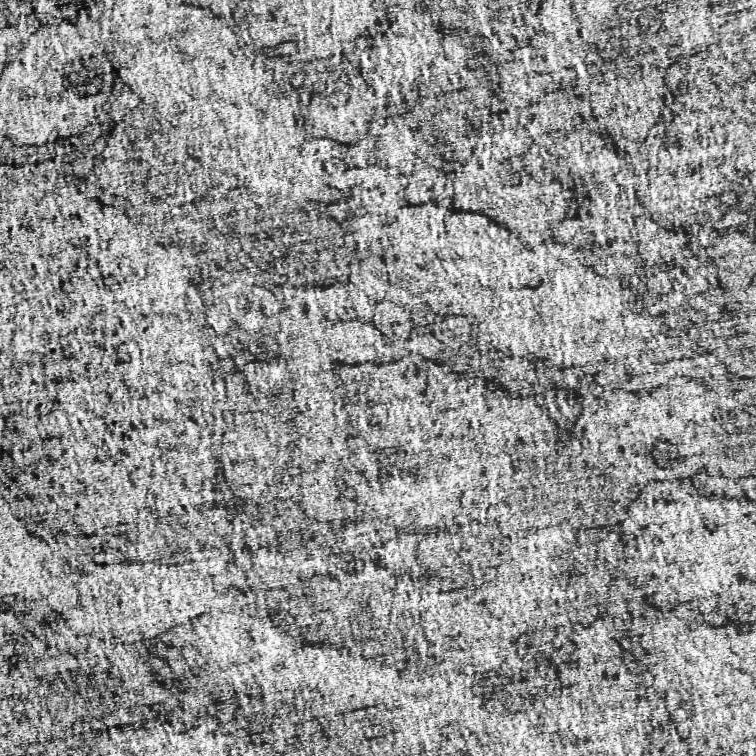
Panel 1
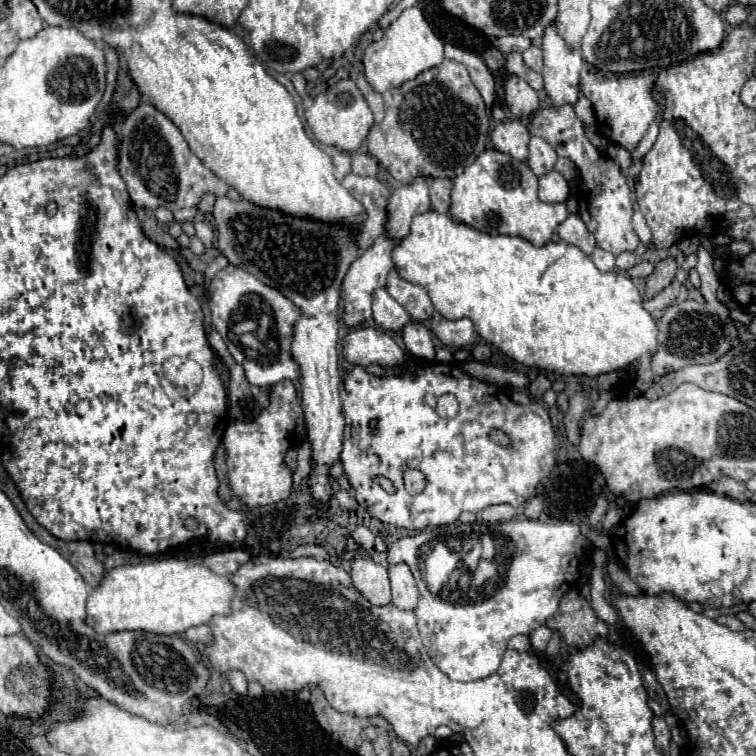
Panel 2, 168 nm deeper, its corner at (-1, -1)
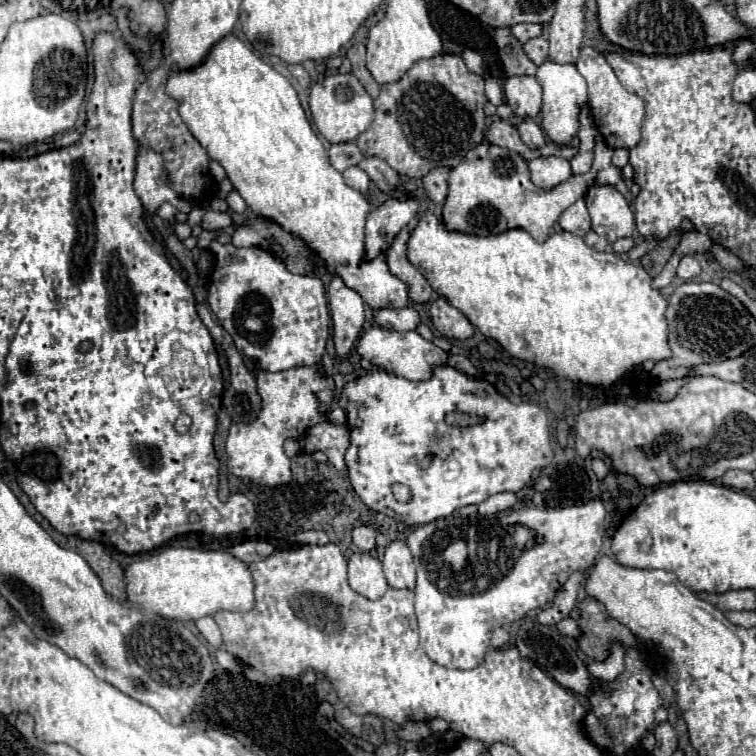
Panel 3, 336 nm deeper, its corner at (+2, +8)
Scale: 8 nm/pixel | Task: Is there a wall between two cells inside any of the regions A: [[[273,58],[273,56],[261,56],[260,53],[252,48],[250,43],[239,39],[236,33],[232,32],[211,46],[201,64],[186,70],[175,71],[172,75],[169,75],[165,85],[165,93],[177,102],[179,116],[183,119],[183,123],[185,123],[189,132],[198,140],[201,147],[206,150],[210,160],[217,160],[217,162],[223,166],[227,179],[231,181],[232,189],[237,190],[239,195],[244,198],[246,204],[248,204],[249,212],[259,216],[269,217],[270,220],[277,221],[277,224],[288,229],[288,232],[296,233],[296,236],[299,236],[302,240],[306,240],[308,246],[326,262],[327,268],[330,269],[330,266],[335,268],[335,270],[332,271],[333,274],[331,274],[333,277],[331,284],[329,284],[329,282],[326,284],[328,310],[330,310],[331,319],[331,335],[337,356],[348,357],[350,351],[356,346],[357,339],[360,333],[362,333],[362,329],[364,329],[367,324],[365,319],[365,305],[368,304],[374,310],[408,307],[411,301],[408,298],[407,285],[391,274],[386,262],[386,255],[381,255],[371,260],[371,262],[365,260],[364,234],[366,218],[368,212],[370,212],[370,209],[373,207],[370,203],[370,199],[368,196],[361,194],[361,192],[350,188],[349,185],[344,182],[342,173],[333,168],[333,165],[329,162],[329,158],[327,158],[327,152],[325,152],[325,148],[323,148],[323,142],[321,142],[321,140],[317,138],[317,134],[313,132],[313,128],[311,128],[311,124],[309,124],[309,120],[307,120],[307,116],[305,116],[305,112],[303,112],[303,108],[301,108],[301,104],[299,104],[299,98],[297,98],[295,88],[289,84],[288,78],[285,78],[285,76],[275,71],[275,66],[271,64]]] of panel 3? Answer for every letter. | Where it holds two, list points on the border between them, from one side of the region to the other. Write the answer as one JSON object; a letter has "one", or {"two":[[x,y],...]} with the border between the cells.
{"A":{"two":[[333,274],[337,274],[366,303]]}}

